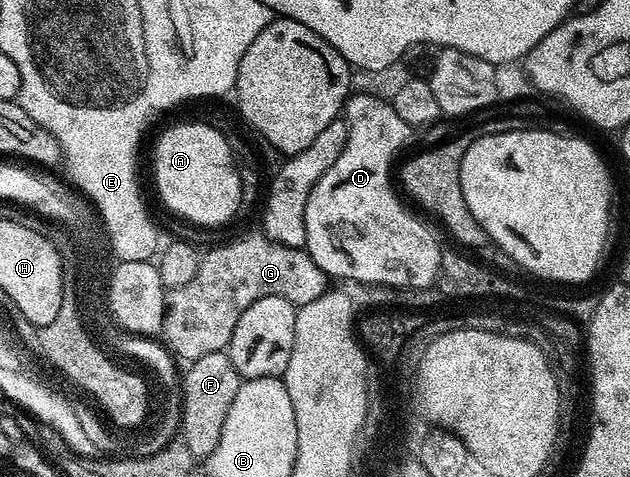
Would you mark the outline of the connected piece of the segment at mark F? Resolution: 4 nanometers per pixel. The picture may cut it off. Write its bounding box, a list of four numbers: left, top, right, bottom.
[182,350,242,460]

